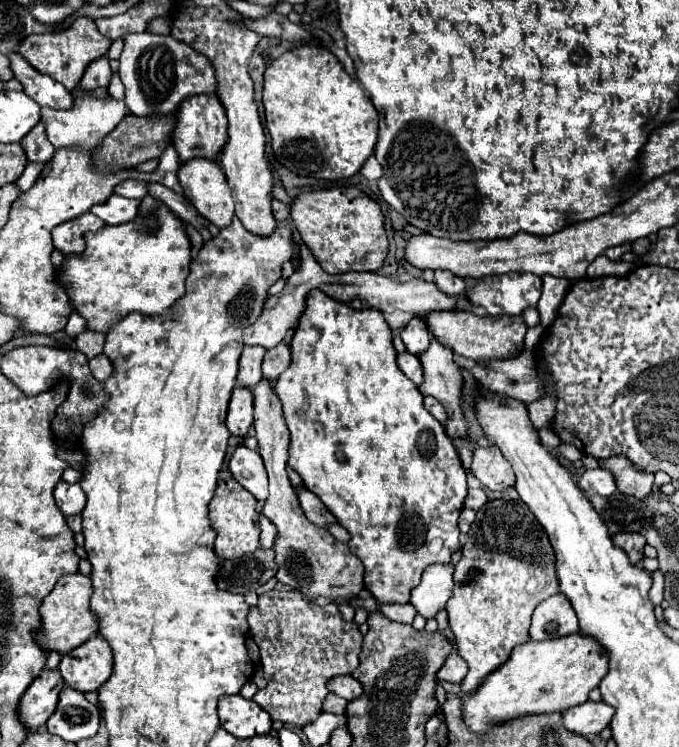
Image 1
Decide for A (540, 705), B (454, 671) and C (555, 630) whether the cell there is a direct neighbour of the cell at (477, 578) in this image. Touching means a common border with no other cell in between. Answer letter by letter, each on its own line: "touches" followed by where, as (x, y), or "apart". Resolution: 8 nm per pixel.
A: touches (496, 667)
B: touches (466, 664)
C: touches (533, 612)

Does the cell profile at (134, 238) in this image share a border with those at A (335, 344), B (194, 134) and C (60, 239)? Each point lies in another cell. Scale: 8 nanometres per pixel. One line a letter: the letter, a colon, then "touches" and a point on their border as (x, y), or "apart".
A: apart
B: apart
C: touches (84, 241)

